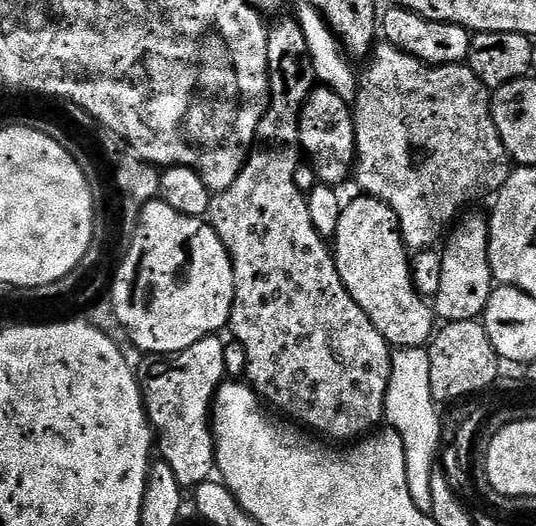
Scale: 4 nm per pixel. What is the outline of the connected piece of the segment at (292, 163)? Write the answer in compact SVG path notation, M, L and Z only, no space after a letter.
M298 18L283 19L276 27L272 26L268 30L267 40L269 41L269 65L271 66L271 97L267 105L267 111L263 114L261 125L255 134L255 148L247 156L247 163L241 169L237 181L233 181L233 185L227 191L212 194L211 204L205 216L206 222L210 223L211 228L217 233L217 237L221 237L233 265L235 300L231 306L229 331L235 334L236 341L243 346L243 351L247 354L246 382L259 394L259 398L263 400L264 404L270 405L276 412L284 411L284 413L279 412L284 416L292 415L292 417L287 417L312 432L320 431L320 433L315 432L320 436L328 435L328 437L323 436L328 440L347 439L343 441L355 441L368 433L374 432L384 422L386 390L389 389L393 348L385 341L385 337L381 337L381 333L377 333L377 329L373 325L373 321L369 321L365 309L355 306L353 297L345 289L345 285L337 273L332 248L329 246L328 240L320 235L319 230L313 225L313 217L309 217L307 195L304 192L299 192L299 183L295 180L299 175L299 157L301 159L299 123L307 98L317 86L317 80L313 73L313 57L309 57L309 44L305 41L303 27Z

